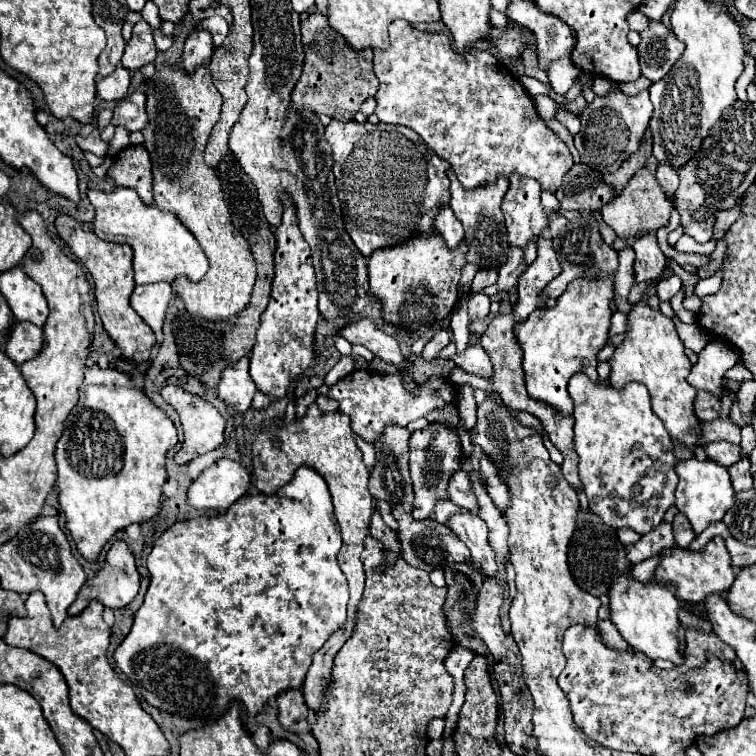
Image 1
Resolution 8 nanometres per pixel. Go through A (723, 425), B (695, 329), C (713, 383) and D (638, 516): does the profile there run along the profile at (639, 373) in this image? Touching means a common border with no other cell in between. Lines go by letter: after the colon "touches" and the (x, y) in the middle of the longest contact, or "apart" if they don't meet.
A: touches (701, 434)
B: touches (678, 335)
C: touches (689, 382)
D: touches (650, 402)

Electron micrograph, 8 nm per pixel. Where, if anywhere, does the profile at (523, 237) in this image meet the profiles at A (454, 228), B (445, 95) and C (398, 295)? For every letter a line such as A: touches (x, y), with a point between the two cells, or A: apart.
A: apart
B: touches (527, 177)
C: apart

